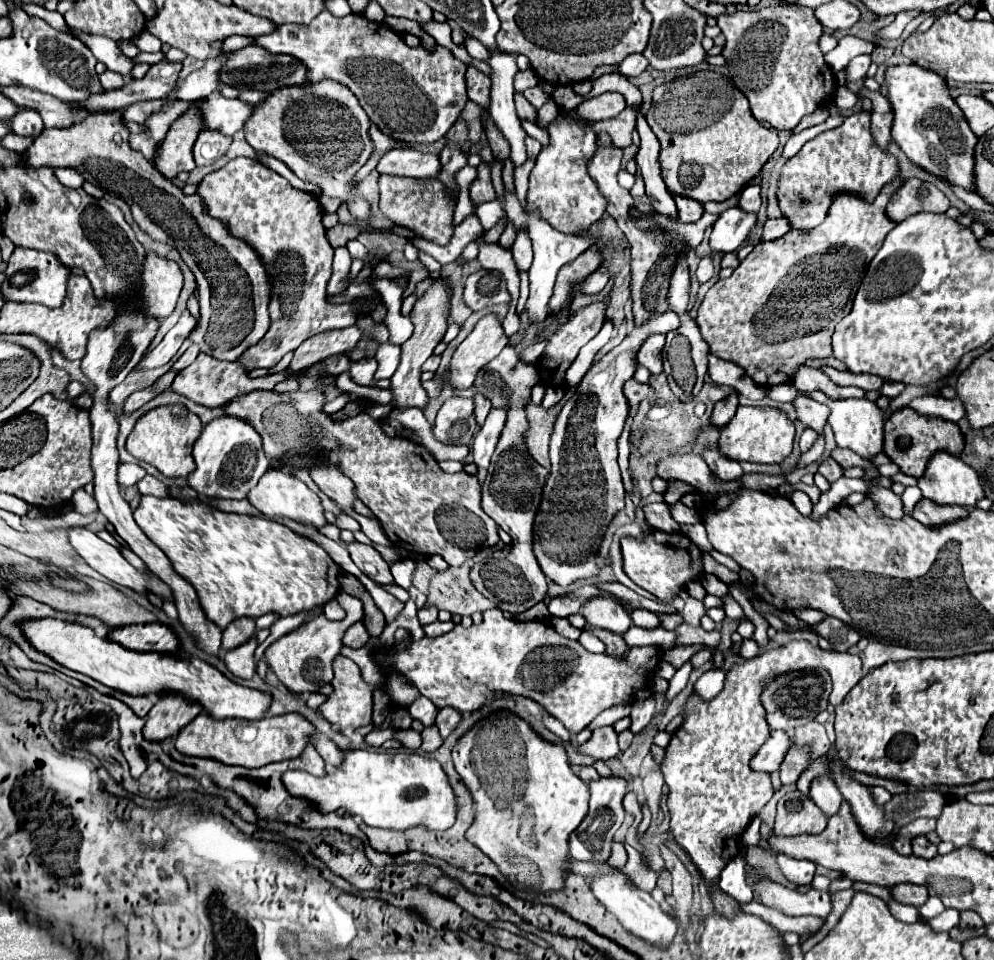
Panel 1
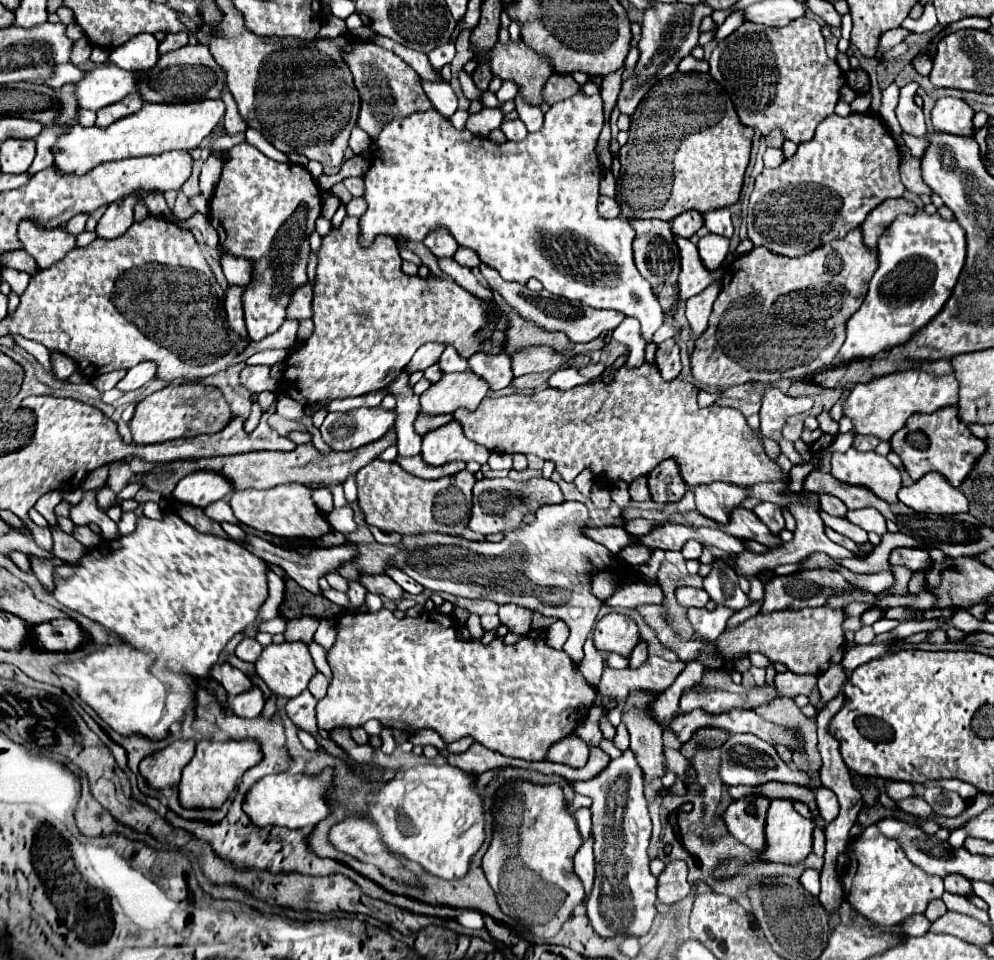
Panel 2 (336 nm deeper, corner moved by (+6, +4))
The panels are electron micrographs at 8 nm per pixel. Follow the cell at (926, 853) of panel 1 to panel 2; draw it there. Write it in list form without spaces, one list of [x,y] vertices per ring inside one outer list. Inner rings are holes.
[[[949,875],[943,881],[945,881],[945,891],[947,893],[955,893],[955,895],[963,895],[963,897],[971,897],[973,895],[971,881],[965,879],[963,875]]]

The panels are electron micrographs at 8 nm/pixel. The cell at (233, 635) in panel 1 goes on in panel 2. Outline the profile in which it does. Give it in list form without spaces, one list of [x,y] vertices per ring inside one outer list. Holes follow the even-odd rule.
[[[249,637],[243,639],[243,641],[237,645],[237,649],[235,649],[237,657],[243,659],[243,661],[247,661],[247,663],[253,663],[253,661],[261,655],[261,651],[263,651],[261,643],[259,643],[257,639],[249,639]]]

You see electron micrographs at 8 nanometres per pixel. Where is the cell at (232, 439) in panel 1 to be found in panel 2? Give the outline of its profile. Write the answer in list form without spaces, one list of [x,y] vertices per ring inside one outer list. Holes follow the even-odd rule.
[[[197,471],[183,477],[173,489],[171,497],[193,507],[207,507],[213,501],[231,497],[231,483],[215,471]]]

